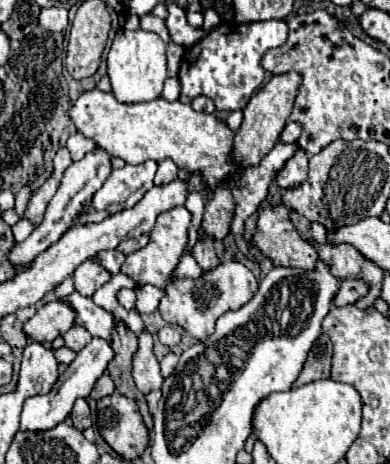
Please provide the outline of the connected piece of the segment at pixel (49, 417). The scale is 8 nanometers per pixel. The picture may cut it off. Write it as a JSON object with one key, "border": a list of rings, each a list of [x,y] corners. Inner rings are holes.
{"border":[[[94,338],[90,344],[86,344],[74,358],[74,362],[66,368],[64,374],[58,376],[56,384],[52,386],[52,390],[48,394],[38,394],[32,396],[30,400],[24,402],[24,410],[22,410],[22,420],[20,420],[20,428],[22,430],[48,430],[54,428],[56,424],[64,422],[74,406],[74,402],[78,398],[88,398],[88,394],[92,392],[96,380],[106,372],[108,364],[114,358],[114,350],[110,348],[110,342],[104,338]]]}

